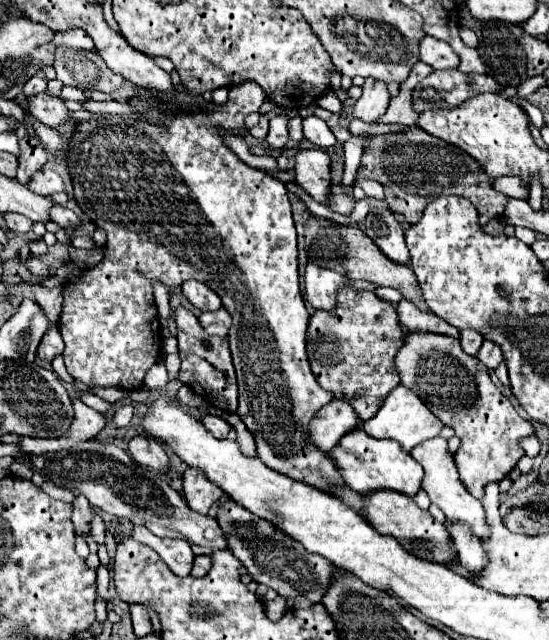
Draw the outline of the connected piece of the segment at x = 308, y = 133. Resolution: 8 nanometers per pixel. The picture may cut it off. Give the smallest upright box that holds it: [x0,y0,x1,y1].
[303,115,337,147]

